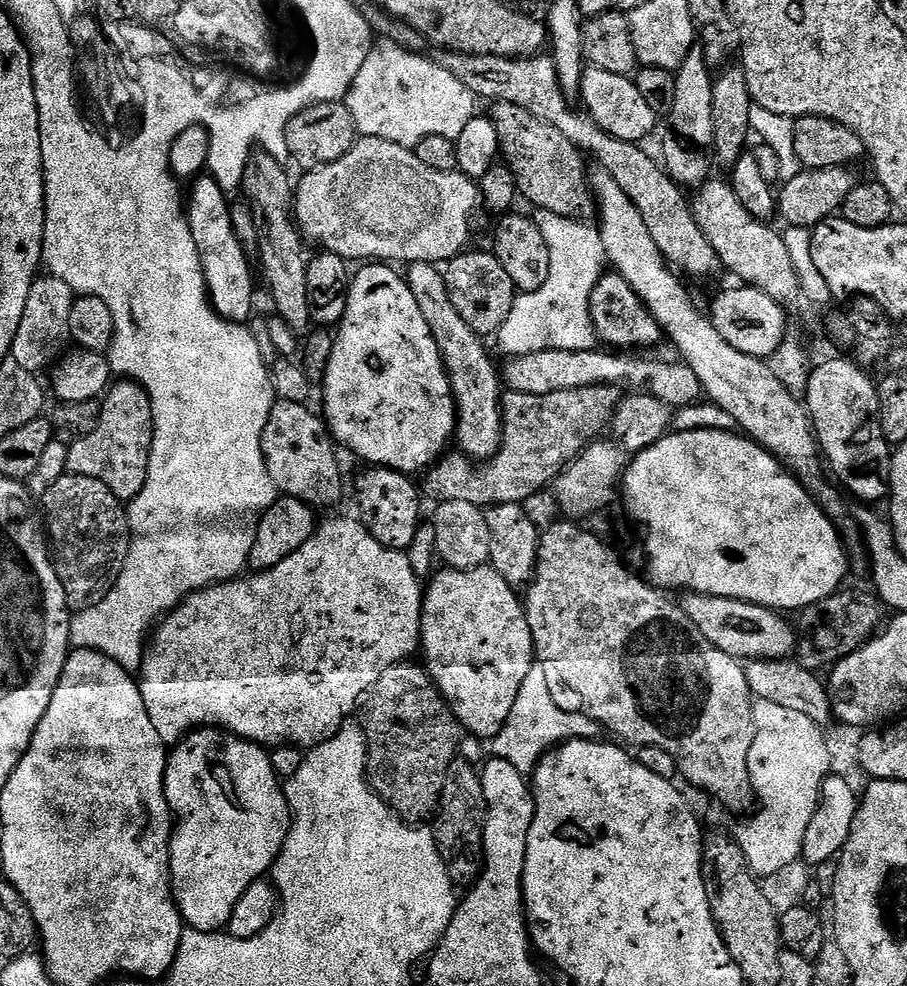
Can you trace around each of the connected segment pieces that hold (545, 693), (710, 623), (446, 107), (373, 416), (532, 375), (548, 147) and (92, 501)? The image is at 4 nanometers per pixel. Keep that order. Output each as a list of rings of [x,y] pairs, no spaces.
[[[536,662],[522,680],[522,687],[518,690],[518,698],[514,707],[506,718],[502,730],[493,737],[493,755],[497,759],[508,761],[520,773],[530,776],[540,762],[541,757],[565,740],[599,739],[604,732],[596,720],[590,719],[587,713],[580,710],[566,712],[560,708],[550,688],[552,683],[546,667]]]
[[[685,591],[681,596],[684,597],[679,597],[680,609],[723,653],[749,661],[787,659],[795,651],[798,636],[793,621],[791,624],[788,621],[791,619],[785,618],[779,611],[702,592]]]
[[[387,38],[381,39],[370,50],[366,62],[349,86],[346,103],[360,136],[382,138],[411,149],[415,149],[422,138],[431,136],[455,140],[458,134],[462,134],[462,130],[466,130],[466,122],[470,122],[478,112],[477,97],[472,95],[472,91],[461,80],[454,78],[450,70],[443,68],[435,59],[427,60],[424,54],[409,52],[407,48]]]
[[[368,262],[359,273],[353,275],[352,285],[348,291],[346,302],[346,314],[338,325],[338,331],[334,336],[334,350],[330,354],[330,366],[326,370],[322,381],[324,387],[324,412],[323,419],[328,425],[328,431],[332,433],[332,439],[337,445],[349,448],[356,456],[368,460],[369,465],[382,468],[392,468],[396,472],[413,474],[412,472],[423,473],[432,467],[441,456],[445,455],[446,449],[453,443],[456,431],[456,399],[452,397],[452,387],[448,381],[448,371],[444,368],[444,359],[440,356],[438,342],[434,342],[434,334],[430,330],[430,322],[426,322],[426,314],[418,306],[418,298],[410,290],[407,279],[395,272],[395,267],[384,262]]]
[[[591,348],[590,350],[546,350],[545,352],[531,352],[530,354],[526,354],[525,356],[514,356],[511,357],[507,361],[509,363],[502,368],[502,380],[505,385],[511,391],[514,392],[521,392],[522,394],[558,394],[558,390],[572,390],[578,389],[582,386],[598,386],[599,384],[614,384],[617,386],[623,385],[623,380],[625,380],[628,384],[633,384],[633,389],[636,390],[643,390],[647,395],[650,396],[657,396],[659,400],[666,402],[667,404],[671,405],[674,410],[684,408],[688,405],[694,405],[701,399],[702,396],[702,387],[700,384],[700,379],[698,378],[698,374],[694,374],[694,370],[690,368],[688,364],[683,362],[675,362],[676,364],[671,364],[668,360],[639,360],[639,355],[636,354],[628,354],[632,356],[615,356],[612,352],[600,352],[601,350],[597,350],[596,348]]]
[[[495,101],[490,118],[498,130],[500,156],[506,161],[516,179],[516,190],[533,204],[533,209],[562,214],[571,220],[588,222],[597,215],[596,197],[590,183],[590,168],[584,165],[585,153],[577,148],[558,126],[542,122],[538,114],[514,106],[514,102]]]
[[[65,474],[51,481],[44,492],[42,520],[46,525],[46,536],[50,541],[52,565],[56,567],[62,590],[66,590],[68,607],[72,610],[98,606],[106,594],[118,582],[132,545],[132,530],[128,526],[128,509],[98,478],[86,478]]]

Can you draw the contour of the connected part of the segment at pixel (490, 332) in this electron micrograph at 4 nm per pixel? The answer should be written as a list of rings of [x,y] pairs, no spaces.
[[[465,250],[459,256],[447,261],[442,271],[446,278],[446,290],[450,290],[450,302],[454,302],[454,310],[462,314],[466,326],[474,330],[481,338],[495,337],[500,331],[502,322],[510,318],[510,310],[517,298],[514,282],[510,282],[510,274],[506,274],[502,262],[491,251],[472,252]]]

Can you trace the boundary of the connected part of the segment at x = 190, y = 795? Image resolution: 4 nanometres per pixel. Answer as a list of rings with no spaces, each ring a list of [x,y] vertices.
[[[199,727],[169,751],[164,775],[164,793],[174,817],[170,870],[172,896],[187,927],[199,932],[227,929],[238,898],[254,881],[267,877],[292,829],[293,812],[288,809],[284,784],[276,775],[272,757],[261,745],[225,732],[223,728]]]

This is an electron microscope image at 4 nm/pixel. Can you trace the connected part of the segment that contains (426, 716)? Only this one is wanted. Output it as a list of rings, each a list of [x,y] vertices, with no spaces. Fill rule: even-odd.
[[[412,662],[395,664],[380,675],[378,682],[366,696],[362,727],[368,743],[366,775],[372,789],[389,804],[403,820],[424,822],[440,807],[442,786],[446,782],[446,770],[450,762],[457,759],[456,747],[460,744],[462,729],[456,716],[448,706],[444,695],[438,691],[435,682],[428,675],[427,667],[420,668]]]

